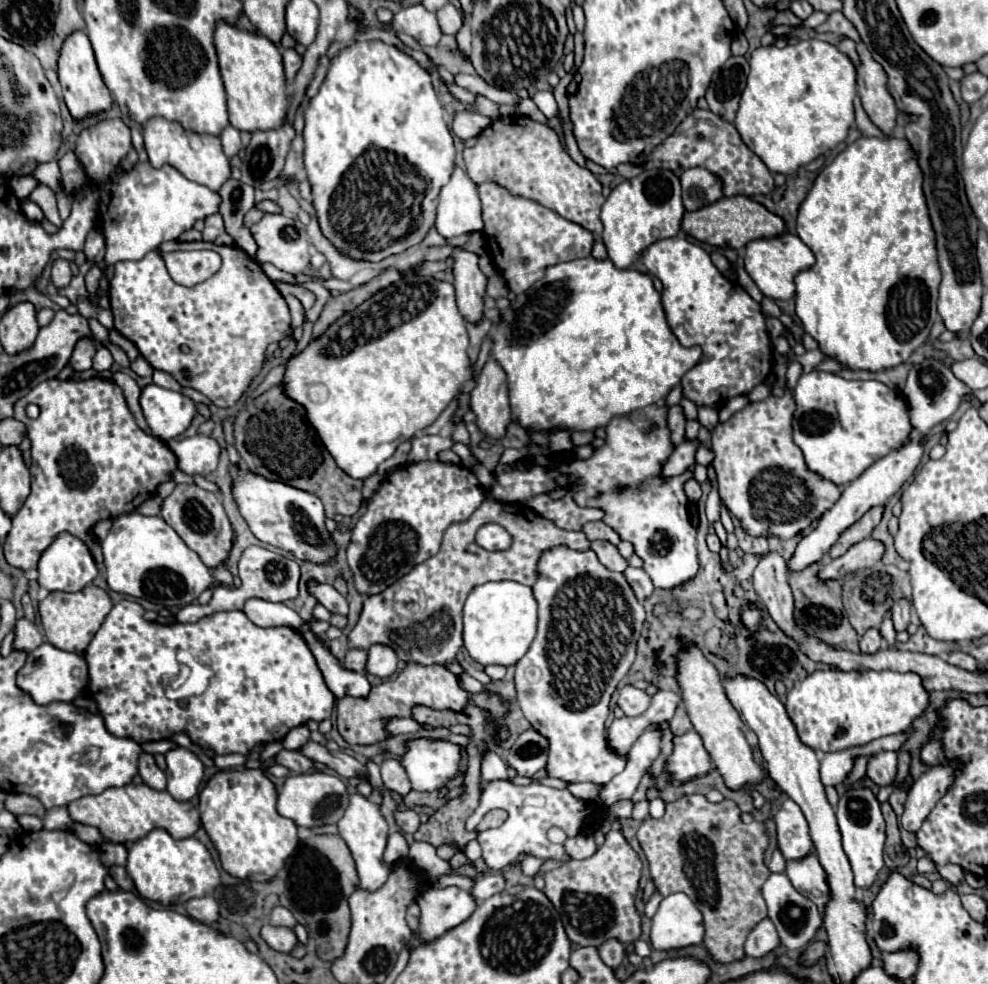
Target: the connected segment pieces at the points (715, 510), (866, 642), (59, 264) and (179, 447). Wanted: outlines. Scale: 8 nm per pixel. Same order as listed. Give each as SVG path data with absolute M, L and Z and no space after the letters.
M711 480L711 492L707 496L707 518L711 524L719 520L719 492L717 492L715 480Z
M869 628L861 640L859 640L859 646L861 646L861 652L867 652L867 654L875 654L879 648L881 648L881 634L877 628Z
M55 260L53 270L51 270L51 280L57 288L65 288L71 282L73 274L69 268L69 260Z
M195 434L185 440L169 440L167 446L175 452L179 460L179 468L185 474L201 474L207 476L217 468L221 448L215 438L205 434Z

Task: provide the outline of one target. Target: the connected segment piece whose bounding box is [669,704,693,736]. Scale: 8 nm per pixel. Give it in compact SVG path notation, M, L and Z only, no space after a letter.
M679 704L677 706L677 710L675 710L675 716L671 718L671 732L675 734L675 736L679 736L679 734L685 734L685 732L689 732L691 728L693 728L693 724L689 722L689 716L687 716L687 712L685 712L685 708L683 708L683 704Z

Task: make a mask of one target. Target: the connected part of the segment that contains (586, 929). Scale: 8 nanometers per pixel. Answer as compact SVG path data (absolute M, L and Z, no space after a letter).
M609 830L605 834L605 842L599 846L599 850L585 860L569 860L563 866L545 872L545 896L551 900L555 910L561 916L561 922L565 926L567 938L575 946L593 946L599 948L603 942L615 938L623 944L631 944L639 940L641 936L641 914L635 908L635 896L639 890L639 878L641 878L641 860L637 852L629 846L629 842L623 838L621 832Z

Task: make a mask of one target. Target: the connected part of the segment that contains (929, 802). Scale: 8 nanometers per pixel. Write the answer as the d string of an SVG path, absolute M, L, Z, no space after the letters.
M959 764L949 766L935 766L929 768L919 780L915 780L907 792L905 810L901 814L901 826L915 834L939 798L947 792L953 782L953 770Z

